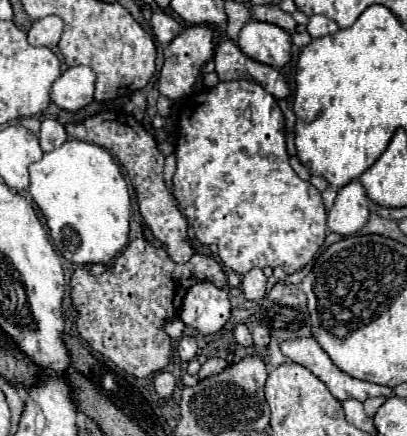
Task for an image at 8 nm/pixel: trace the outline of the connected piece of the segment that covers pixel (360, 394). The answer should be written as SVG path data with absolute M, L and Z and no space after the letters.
M303 337L303 339L291 339L281 343L281 353L303 367L307 367L311 373L315 373L331 391L333 397L339 401L345 401L349 397L357 397L359 401L365 401L369 397L377 395L391 395L389 387L381 387L375 383L367 383L355 377L349 377L343 373L331 359L329 355L321 349L315 337Z

